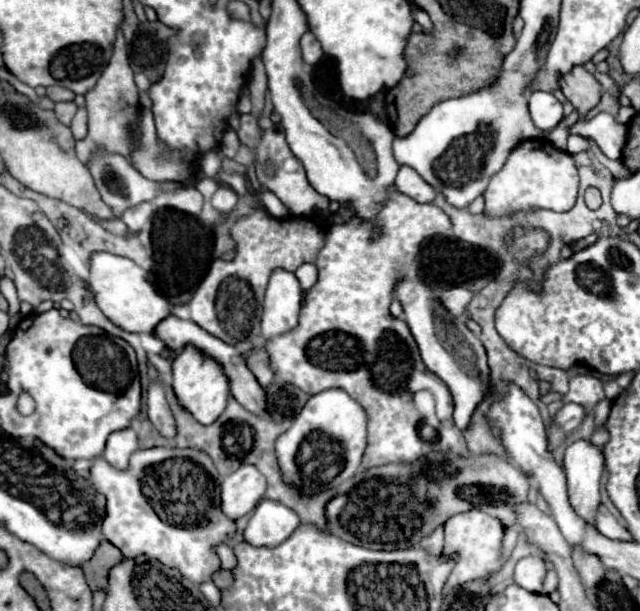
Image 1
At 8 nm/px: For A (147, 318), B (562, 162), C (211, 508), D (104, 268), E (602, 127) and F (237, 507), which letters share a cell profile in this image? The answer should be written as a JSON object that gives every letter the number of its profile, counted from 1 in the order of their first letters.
{"A":1,"B":2,"C":3,"D":1,"E":4,"F":5}

